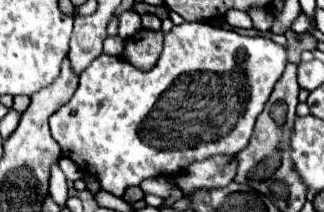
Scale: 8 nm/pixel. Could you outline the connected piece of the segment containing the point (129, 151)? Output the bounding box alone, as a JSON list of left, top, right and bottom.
[50,22,288,196]

